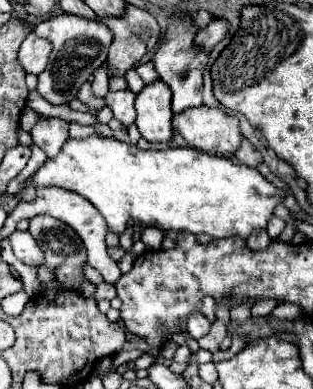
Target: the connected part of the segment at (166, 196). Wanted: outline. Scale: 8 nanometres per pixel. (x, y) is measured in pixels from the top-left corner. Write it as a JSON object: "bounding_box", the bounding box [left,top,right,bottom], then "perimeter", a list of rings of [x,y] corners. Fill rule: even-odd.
{"bounding_box":[27,135,285,239],"perimeter":[[[91,135],[87,139],[69,139],[55,159],[47,159],[41,169],[27,181],[35,187],[63,187],[75,191],[89,199],[95,209],[105,217],[109,231],[123,235],[129,219],[139,221],[143,227],[157,227],[161,231],[189,231],[193,235],[209,235],[213,239],[221,237],[243,237],[267,231],[273,217],[273,209],[283,203],[285,191],[269,183],[257,169],[235,163],[227,157],[209,155],[187,147],[167,147],[143,151],[137,145],[127,145],[117,139]]]}

